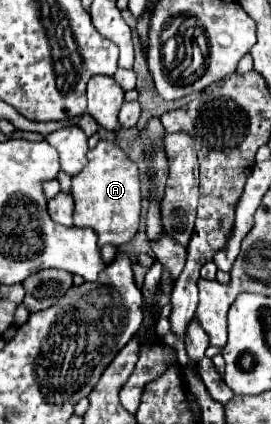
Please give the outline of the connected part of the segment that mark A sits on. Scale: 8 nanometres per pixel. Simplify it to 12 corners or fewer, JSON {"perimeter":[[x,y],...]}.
{"perimeter":[[99,141],[71,181],[75,225],[99,247],[137,233],[139,169]]}

